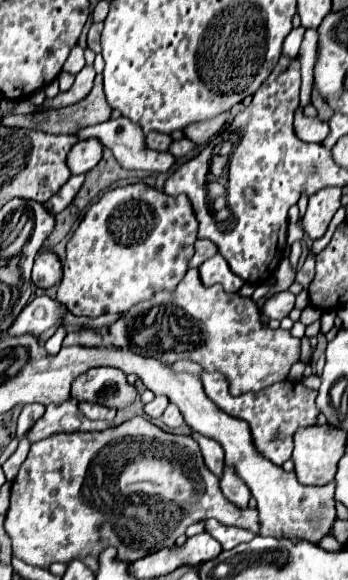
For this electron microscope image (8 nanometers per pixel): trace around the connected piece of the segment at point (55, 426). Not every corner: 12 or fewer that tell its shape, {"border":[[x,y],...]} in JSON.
{"border":[[76,399],[46,407],[26,433],[34,443],[56,433],[104,431],[116,427],[92,421]]}

